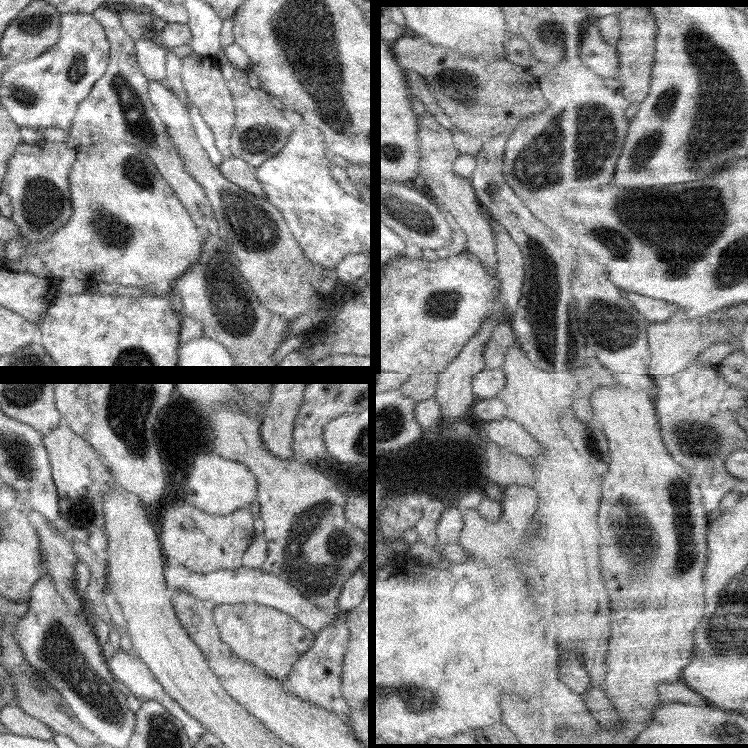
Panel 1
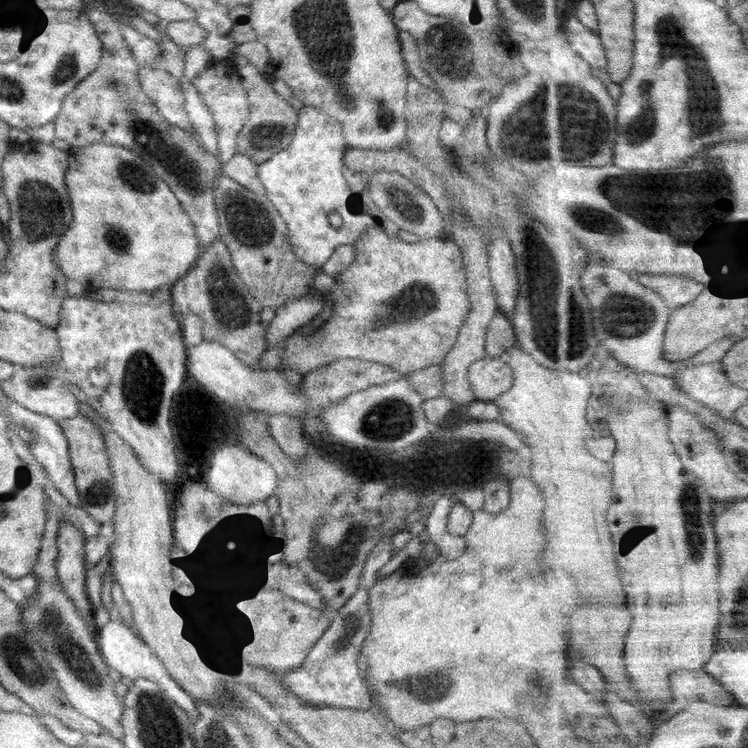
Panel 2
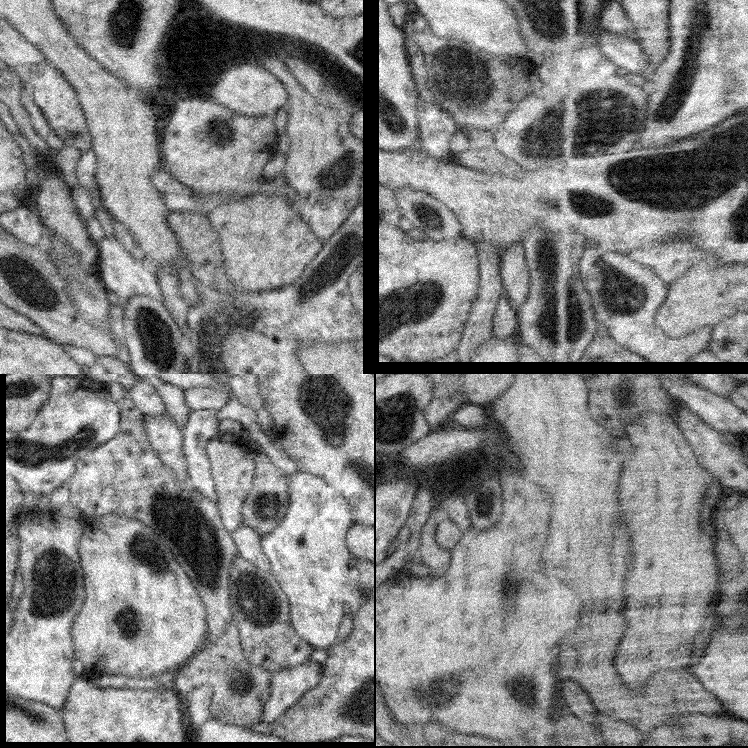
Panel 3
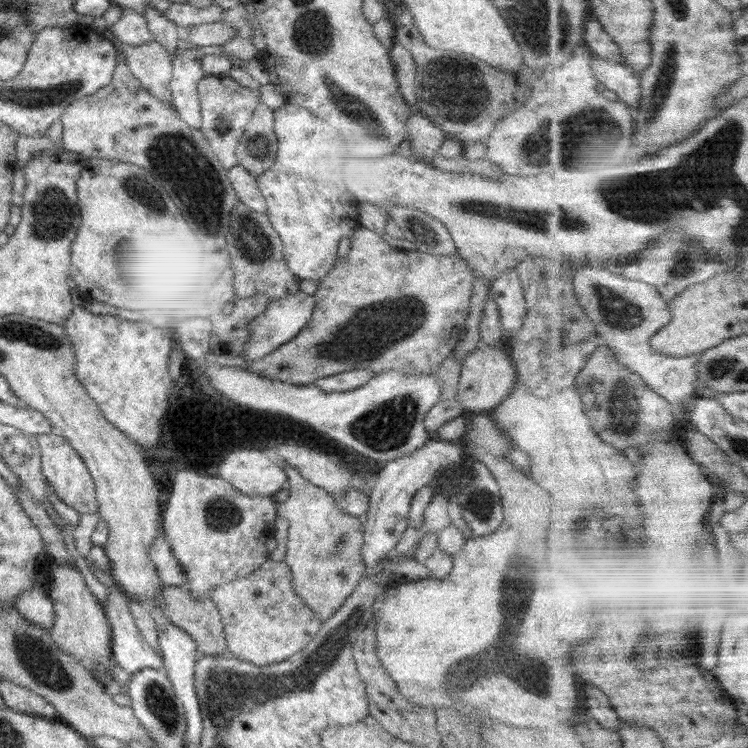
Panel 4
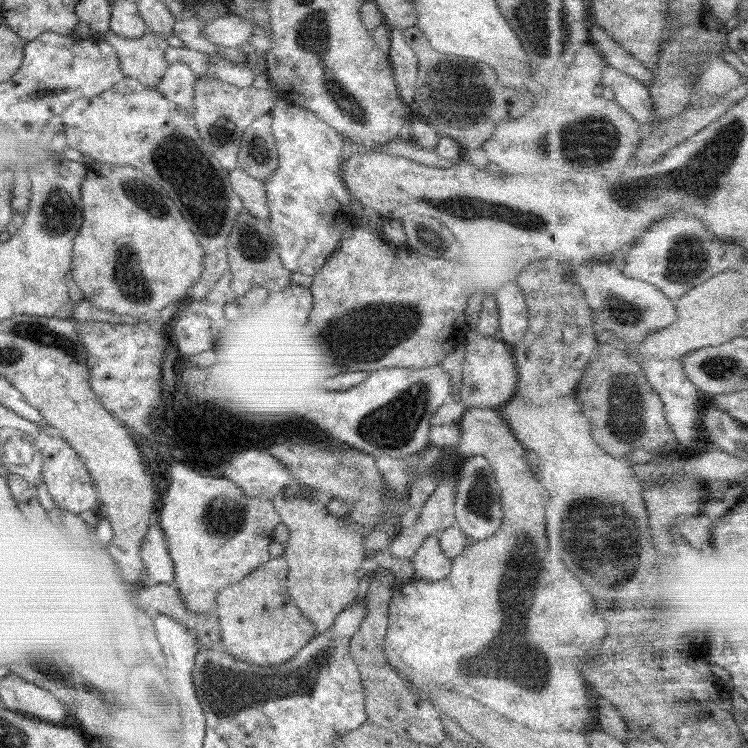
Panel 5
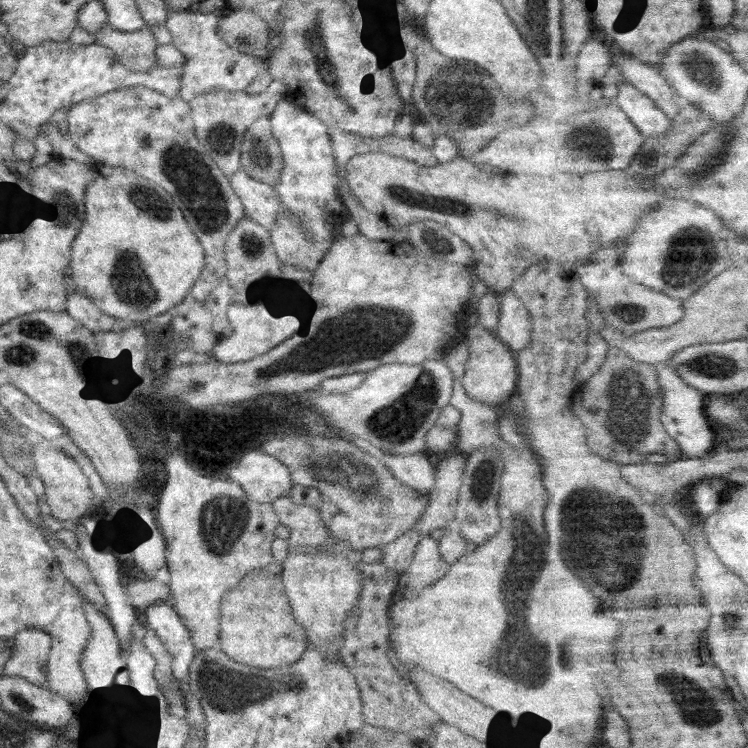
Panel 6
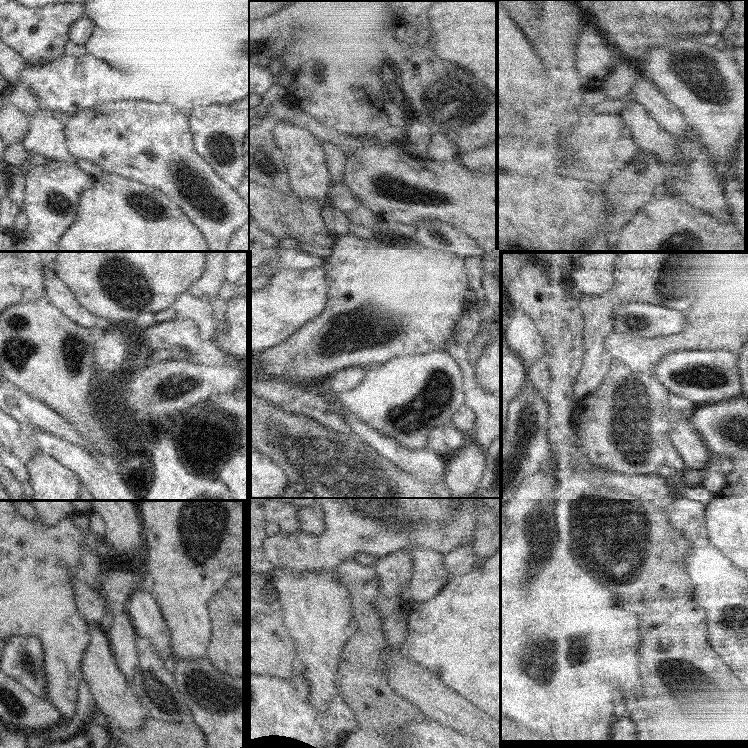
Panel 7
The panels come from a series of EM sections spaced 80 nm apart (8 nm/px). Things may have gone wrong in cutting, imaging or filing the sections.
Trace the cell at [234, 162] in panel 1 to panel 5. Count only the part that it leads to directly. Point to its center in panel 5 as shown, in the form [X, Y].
[252, 191]

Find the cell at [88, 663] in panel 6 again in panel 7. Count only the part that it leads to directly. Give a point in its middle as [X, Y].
[107, 684]

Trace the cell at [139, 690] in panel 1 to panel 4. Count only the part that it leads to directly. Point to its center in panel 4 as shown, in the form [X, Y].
[129, 650]

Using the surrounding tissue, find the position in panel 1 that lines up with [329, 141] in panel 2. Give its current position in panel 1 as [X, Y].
[320, 149]

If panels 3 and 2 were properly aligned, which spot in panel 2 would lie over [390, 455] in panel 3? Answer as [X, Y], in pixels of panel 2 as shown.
[396, 453]

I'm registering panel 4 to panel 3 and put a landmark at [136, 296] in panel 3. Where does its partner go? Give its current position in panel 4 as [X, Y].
[146, 673]

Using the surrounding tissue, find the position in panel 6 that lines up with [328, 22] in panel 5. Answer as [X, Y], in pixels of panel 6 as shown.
[328, 22]

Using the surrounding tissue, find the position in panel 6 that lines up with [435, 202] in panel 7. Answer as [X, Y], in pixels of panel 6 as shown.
[436, 207]

